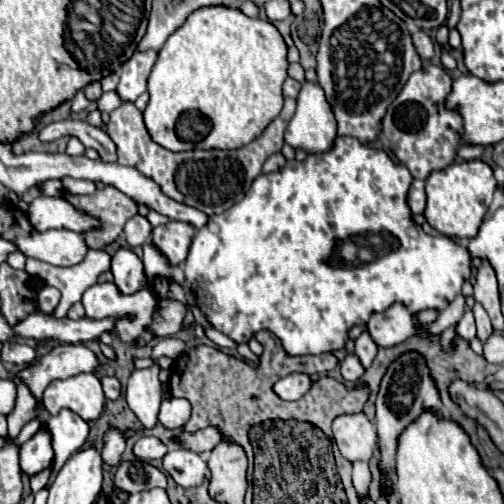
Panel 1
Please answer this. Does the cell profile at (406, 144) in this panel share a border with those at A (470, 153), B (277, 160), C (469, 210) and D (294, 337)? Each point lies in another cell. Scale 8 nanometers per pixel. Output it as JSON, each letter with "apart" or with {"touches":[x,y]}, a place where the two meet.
{"A":{"touches":[456,152]},"B":"apart","C":{"touches":[439,169]},"D":{"touches":[407,168]}}

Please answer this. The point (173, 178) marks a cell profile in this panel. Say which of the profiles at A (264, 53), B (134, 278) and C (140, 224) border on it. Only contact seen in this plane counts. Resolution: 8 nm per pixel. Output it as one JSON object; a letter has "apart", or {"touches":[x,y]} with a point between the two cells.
{"A":{"touches":[208,148]},"B":"apart","C":"apart"}

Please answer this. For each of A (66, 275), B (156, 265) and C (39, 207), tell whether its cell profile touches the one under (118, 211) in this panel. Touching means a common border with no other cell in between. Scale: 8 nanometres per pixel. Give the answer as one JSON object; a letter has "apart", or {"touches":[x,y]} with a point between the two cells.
{"A":{"touches":[98,248]},"B":"apart","C":{"touches":[82,212]}}

